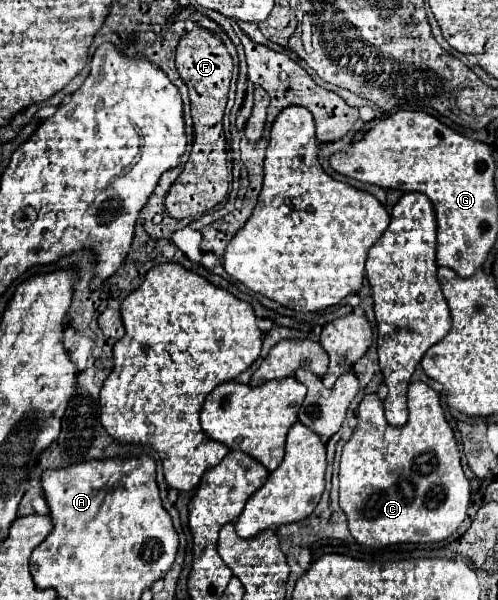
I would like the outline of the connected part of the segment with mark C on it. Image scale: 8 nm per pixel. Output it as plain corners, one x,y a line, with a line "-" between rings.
417,381
411,383
407,391
407,407
408,407
408,421
403,427
391,427
383,415
383,401
373,393
373,395
365,395
365,399
359,403
357,407
357,427
351,435
351,439
347,441
347,445
343,447
341,453
341,471
339,471
339,505
347,515
349,521
349,531
351,535
357,539
357,543
373,547
373,549
381,549
387,545
395,545
395,543
437,543
447,539
449,535
453,535
457,531
457,527
463,523
463,519
467,517
467,505
469,505
469,491
467,491
467,477
461,469
461,457
459,457
459,449
457,449
457,441
453,435
453,429
449,427
445,413
441,409
439,403
439,395
425,383

